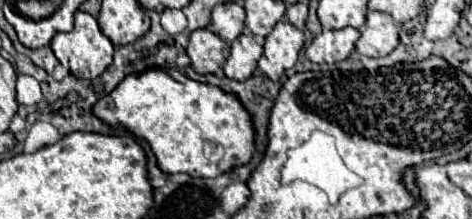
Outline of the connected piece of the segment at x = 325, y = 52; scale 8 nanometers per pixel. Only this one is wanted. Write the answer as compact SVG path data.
M346 27L346 29L338 29L338 31L324 29L306 47L306 57L312 63L344 61L352 53L354 43L356 43L358 37L360 37L360 33L354 27Z

